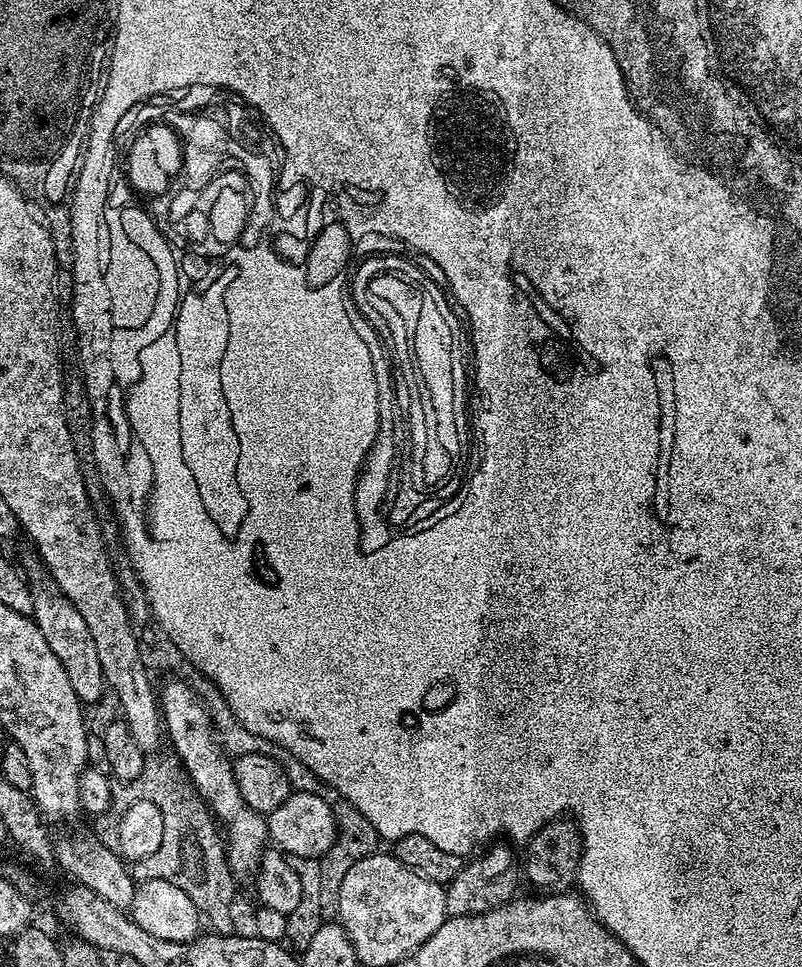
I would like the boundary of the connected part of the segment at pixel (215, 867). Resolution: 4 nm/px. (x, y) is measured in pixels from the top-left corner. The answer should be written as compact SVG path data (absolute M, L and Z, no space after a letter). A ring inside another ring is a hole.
M162 753L151 755L145 761L144 768L138 778L127 783L113 783L113 805L118 808L125 808L136 801L153 803L158 810L162 811L162 838L165 842L172 840L172 824L178 828L181 826L183 819L188 822L193 832L197 834L196 838L200 844L202 878L196 878L192 883L187 883L185 890L189 894L189 898L194 902L195 908L203 917L207 918L208 908L204 908L204 900L212 900L212 904L235 903L237 889L234 883L236 883L236 878L232 875L232 871L229 870L223 837L219 831L216 831L216 822L207 804L199 796L191 796L192 798L182 798L180 796L180 790L189 787L188 776L185 774L180 760L174 754L166 756ZM224 896L228 896L228 900L224 900Z

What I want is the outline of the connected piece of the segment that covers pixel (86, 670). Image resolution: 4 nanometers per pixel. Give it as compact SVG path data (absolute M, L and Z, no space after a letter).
M51 583L31 585L34 610L31 618L36 621L38 630L42 630L42 638L50 645L50 650L62 662L62 670L66 670L66 678L70 678L70 686L74 686L74 694L81 705L96 704L106 696L104 671L102 662L98 662L98 650L94 646L94 638L90 638L90 630L86 630L86 622L82 622L82 614L67 598L60 595L60 589Z

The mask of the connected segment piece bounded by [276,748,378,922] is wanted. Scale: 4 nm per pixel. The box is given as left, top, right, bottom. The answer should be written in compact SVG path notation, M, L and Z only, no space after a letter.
M282 748L276 761L282 766L286 778L291 782L295 791L318 794L318 798L322 798L332 805L332 813L336 819L336 841L334 846L330 846L330 850L325 856L319 857L322 884L318 887L318 894L320 894L320 912L324 915L323 919L328 922L335 921L337 919L338 890L342 886L342 878L346 878L346 870L350 870L350 866L354 866L354 862L362 862L362 858L373 855L377 851L376 831L374 826L370 826L370 822L366 822L366 814L361 814L357 808L350 806L350 802L346 802L342 798L342 794L338 794L338 790L323 784L309 768L302 766L302 762L298 762L298 758L294 758L294 754L290 754L290 750Z

